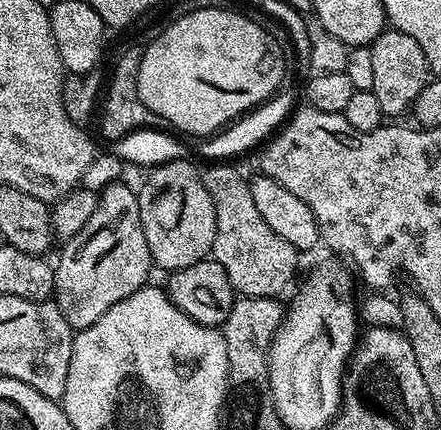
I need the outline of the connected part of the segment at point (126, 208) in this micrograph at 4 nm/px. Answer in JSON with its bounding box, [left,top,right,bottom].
[53,183,153,331]

